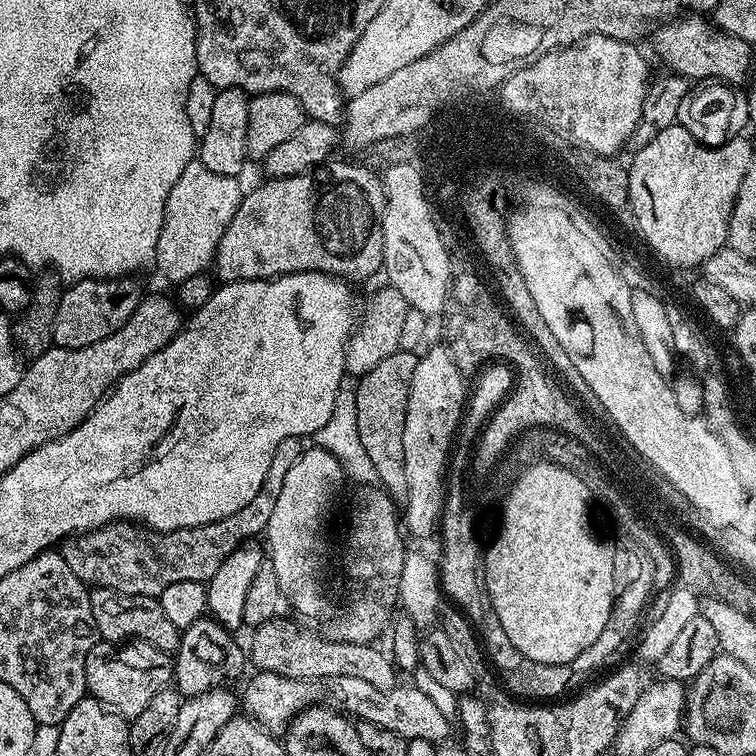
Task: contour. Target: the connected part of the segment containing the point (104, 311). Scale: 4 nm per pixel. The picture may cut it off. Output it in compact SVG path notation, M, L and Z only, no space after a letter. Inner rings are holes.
M93 278L69 283L58 302L58 314L54 316L53 345L58 348L94 346L102 338L110 338L114 330L121 328L140 305L142 291L136 278Z

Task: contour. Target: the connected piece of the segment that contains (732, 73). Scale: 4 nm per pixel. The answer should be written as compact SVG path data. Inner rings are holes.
M684 14L679 18L661 23L651 33L651 36L653 35L652 44L656 47L657 54L672 67L669 69L673 73L687 76L689 81L708 82L713 80L737 86L743 85L749 79L749 77L747 78L748 71L752 68L753 45L734 34L717 30L709 21L708 25L704 20L707 19L700 14Z

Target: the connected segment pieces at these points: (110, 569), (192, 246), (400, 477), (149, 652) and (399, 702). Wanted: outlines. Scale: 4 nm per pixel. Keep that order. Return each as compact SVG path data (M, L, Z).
M291 436L286 438L286 442L278 442L276 453L274 454L274 462L270 462L270 470L266 474L266 482L262 486L259 494L247 506L242 506L242 510L238 510L238 514L230 514L230 518L222 518L213 524L204 524L201 528L183 528L182 530L174 530L173 532L154 532L150 528L145 528L135 522L117 522L115 524L107 524L104 528L95 528L92 532L79 533L65 541L62 544L62 555L66 566L70 566L70 570L74 570L74 574L82 583L92 588L108 588L114 594L122 596L154 596L159 598L162 590L166 590L166 586L171 586L173 582L190 582L191 580L209 581L212 575L218 570L218 566L222 566L222 562L226 562L226 558L230 558L230 554L235 548L240 547L245 542L252 542L257 539L256 535L263 533L267 529L270 522L270 514L274 510L274 502L278 502L278 494L282 490L282 482L286 479L286 474L290 470L290 466L294 466L294 462L298 462L298 458L304 453L305 445L301 443L297 437Z
M193 158L186 170L182 170L182 178L174 182L174 190L166 198L154 261L155 267L160 267L161 274L172 280L173 285L194 278L194 274L205 271L215 261L218 242L222 242L222 234L226 234L226 226L230 226L230 218L234 218L240 205L240 182L237 177L206 170L199 158Z
M397 350L390 354L390 358L382 358L382 362L374 366L374 370L359 377L357 384L360 385L355 385L354 388L358 410L358 438L362 438L362 450L366 450L370 462L374 462L377 481L396 502L404 500L408 495L406 454L402 446L402 434L406 426L410 378L414 378L417 359L416 352Z
M97 642L92 647L90 654L86 654L86 686L87 695L94 700L101 700L102 703L112 711L131 722L146 710L150 698L158 694L163 688L169 687L174 680L174 660L171 655L154 646L143 642L128 642L123 646L117 646L112 642Z
M343 678L344 686L344 708L348 714L356 712L357 721L365 720L374 722L374 726L386 726L386 730L394 730L407 740L430 740L433 742L444 742L449 739L448 726L450 720L434 706L433 699L428 698L422 690L415 686L397 686L390 690L378 690L378 686L370 686L362 678Z

